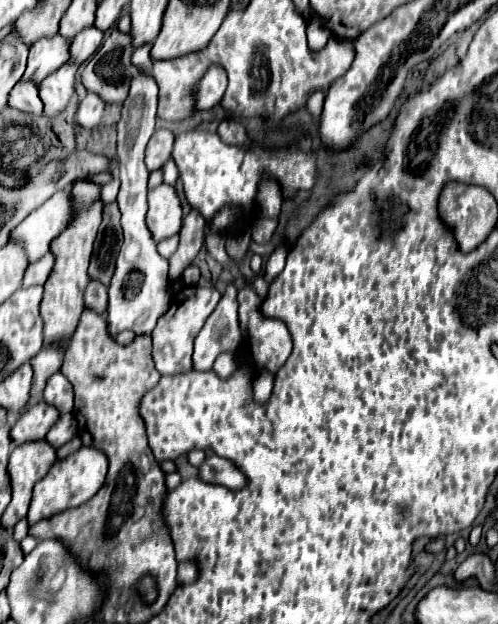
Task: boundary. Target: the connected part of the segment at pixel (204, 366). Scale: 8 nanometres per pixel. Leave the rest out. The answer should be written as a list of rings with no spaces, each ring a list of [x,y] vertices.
[[[229,286],[221,295],[215,311],[205,321],[203,329],[194,341],[193,369],[209,371],[212,369],[215,357],[221,351],[235,351],[241,343],[241,331],[237,321],[237,297],[235,286]]]

